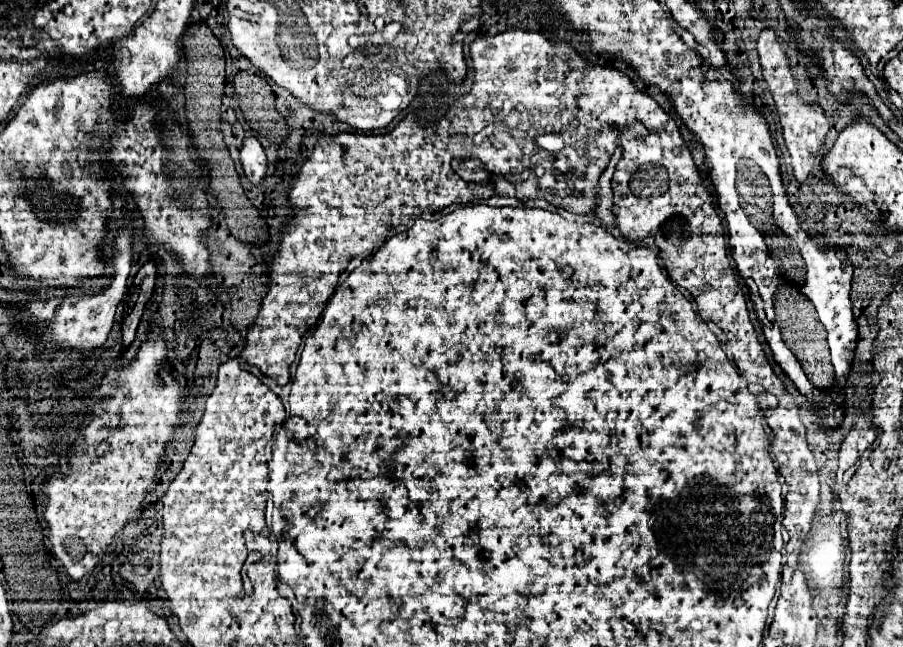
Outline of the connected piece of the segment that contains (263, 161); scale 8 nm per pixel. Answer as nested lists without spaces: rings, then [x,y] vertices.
[[[245,137],[239,153],[241,153],[241,163],[243,163],[247,179],[253,185],[259,185],[263,181],[263,177],[267,175],[267,157],[265,157],[265,151],[263,151],[259,139]]]

